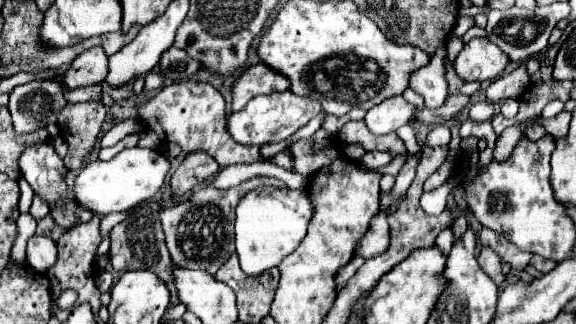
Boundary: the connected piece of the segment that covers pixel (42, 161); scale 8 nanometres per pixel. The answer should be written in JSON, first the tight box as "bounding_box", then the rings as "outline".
{"bounding_box":[20,144,78,230],"outline":[[[36,144],[24,150],[22,158],[20,158],[20,170],[22,176],[26,178],[26,182],[32,186],[32,190],[50,206],[50,216],[54,218],[56,226],[70,230],[74,224],[78,224],[78,208],[76,200],[72,198],[72,192],[68,190],[66,184],[66,166],[62,162],[62,158],[54,152],[52,144]]]}

